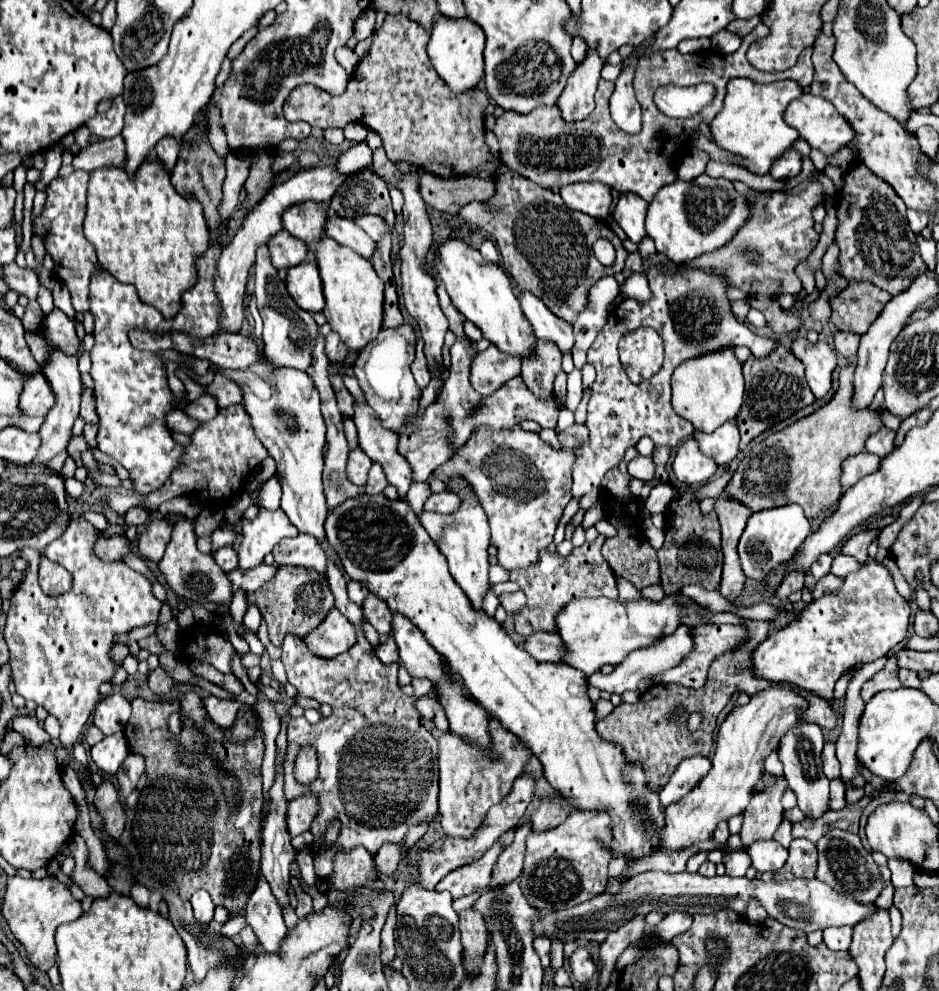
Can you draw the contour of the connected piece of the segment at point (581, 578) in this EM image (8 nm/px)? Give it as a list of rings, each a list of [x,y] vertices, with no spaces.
[[[597,536],[595,542],[585,542],[581,548],[575,548],[569,556],[559,556],[555,552],[543,550],[539,552],[539,560],[529,566],[529,568],[521,568],[521,570],[511,570],[509,572],[509,580],[517,582],[521,586],[521,590],[527,596],[527,604],[523,606],[523,610],[519,610],[513,618],[515,624],[515,632],[521,636],[529,636],[533,632],[555,632],[555,614],[575,596],[617,596],[617,582],[613,576],[613,570],[609,568],[607,560],[603,560],[601,556],[601,546],[605,542],[605,536]]]

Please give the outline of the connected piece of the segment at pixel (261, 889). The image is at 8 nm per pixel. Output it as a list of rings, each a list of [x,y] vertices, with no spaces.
[[[261,874],[255,886],[255,892],[251,892],[247,906],[243,908],[243,916],[247,924],[253,928],[265,952],[275,952],[281,946],[281,940],[287,934],[287,926],[283,922],[281,908],[271,888],[267,888],[267,880],[263,880]]]

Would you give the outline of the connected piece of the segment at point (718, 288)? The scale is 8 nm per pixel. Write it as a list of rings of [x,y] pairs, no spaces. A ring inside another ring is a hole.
[[[651,264],[647,278],[651,298],[647,302],[623,300],[615,306],[607,318],[607,324],[599,330],[587,352],[587,362],[595,366],[597,378],[587,404],[589,440],[573,448],[573,498],[581,498],[591,488],[597,488],[603,474],[619,466],[625,450],[635,446],[639,438],[649,436],[655,446],[675,448],[679,442],[693,436],[691,422],[677,416],[671,408],[671,374],[679,362],[725,346],[747,346],[755,358],[767,358],[777,346],[775,338],[757,336],[735,318],[731,300],[725,294],[729,282],[723,274],[703,268],[665,270],[661,264]],[[639,326],[651,326],[659,332],[665,344],[665,362],[663,368],[647,382],[631,384],[619,362],[617,344],[625,332]]]

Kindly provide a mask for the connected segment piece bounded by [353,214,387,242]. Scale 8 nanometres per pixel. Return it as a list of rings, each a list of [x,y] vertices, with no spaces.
[[[367,214],[367,216],[355,216],[353,222],[355,222],[361,230],[365,230],[375,242],[381,240],[383,234],[387,232],[387,224],[385,224],[385,220],[383,220],[381,216],[371,216],[371,214]]]

